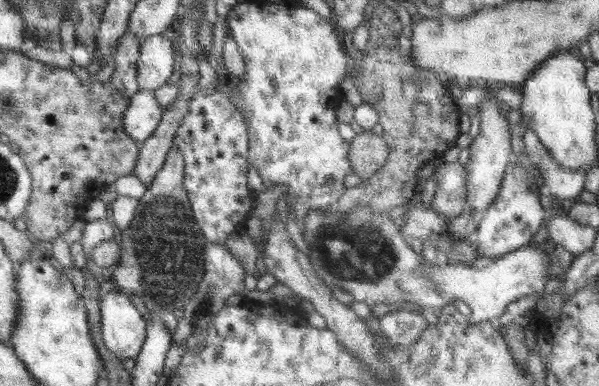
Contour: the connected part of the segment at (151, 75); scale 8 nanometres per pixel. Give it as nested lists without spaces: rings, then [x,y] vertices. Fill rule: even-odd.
[[[160,34],[151,35],[143,42],[137,58],[137,85],[141,91],[158,92],[170,82],[175,70],[173,41]]]

